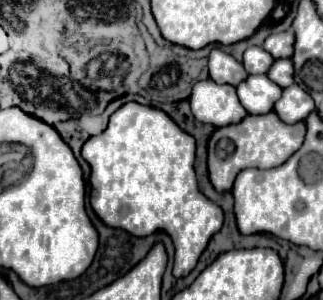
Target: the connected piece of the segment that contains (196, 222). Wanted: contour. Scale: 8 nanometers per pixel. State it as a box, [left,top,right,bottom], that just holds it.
[81,101,225,275]

